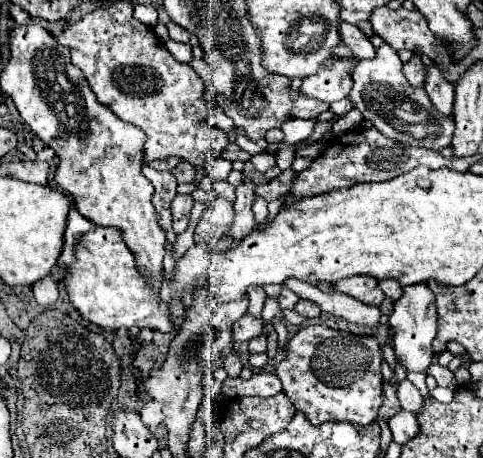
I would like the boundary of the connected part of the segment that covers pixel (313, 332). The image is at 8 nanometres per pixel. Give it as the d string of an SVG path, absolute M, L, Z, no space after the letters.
M303 326L287 344L285 358L277 364L275 374L281 378L283 392L289 396L297 412L303 412L305 418L319 426L323 422L351 422L359 426L369 426L377 420L377 412L383 404L383 378L381 378L381 360L383 352L373 336L353 336L347 332L331 330L327 326Z

